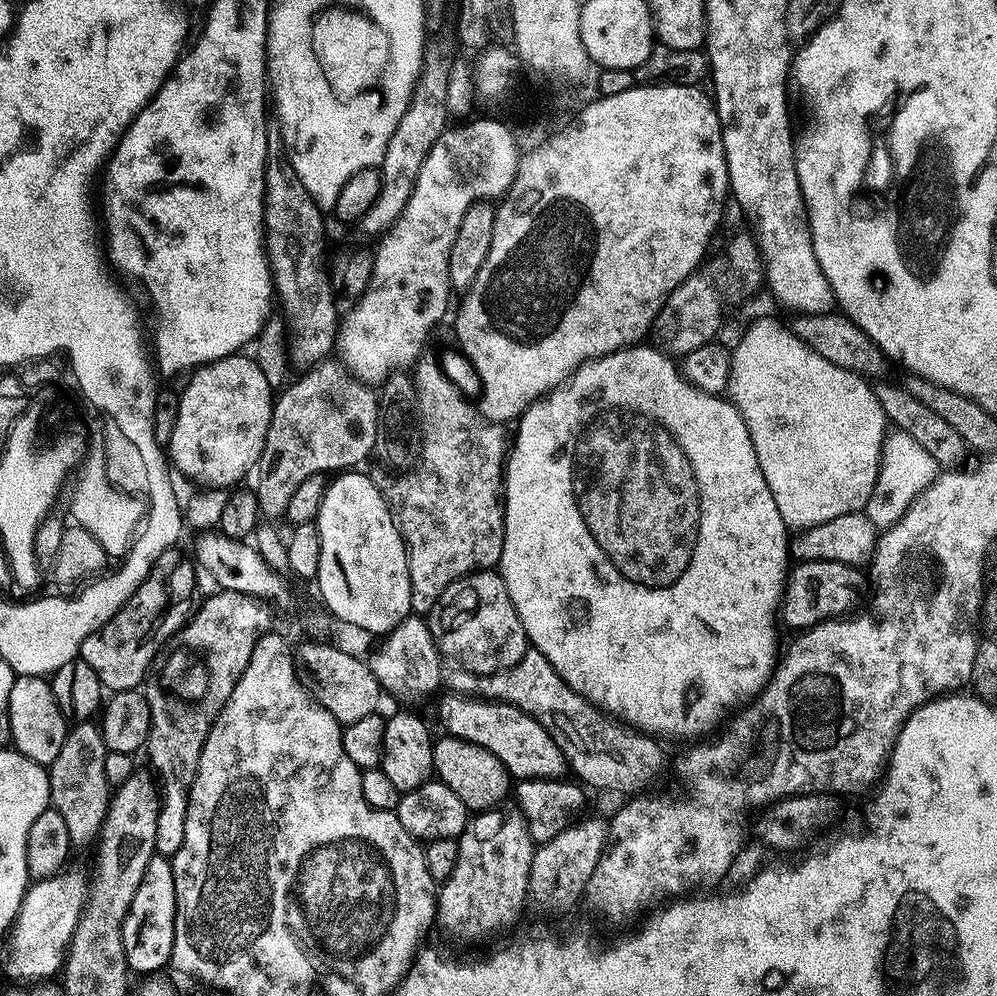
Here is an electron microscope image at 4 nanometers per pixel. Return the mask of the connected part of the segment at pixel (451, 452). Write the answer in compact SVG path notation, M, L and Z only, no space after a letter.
M425 350L420 353L414 365L414 383L416 385L416 398L418 401L418 423L422 429L422 443L420 455L414 470L407 473L408 478L404 482L404 489L400 492L396 504L394 500L394 515L396 524L400 528L400 536L404 539L404 548L408 551L408 569L410 570L410 602L412 612L416 614L427 614L432 611L438 602L440 595L458 578L470 575L471 572L481 570L492 570L499 565L502 546L504 545L504 505L502 503L502 481L506 471L506 444L504 448L504 432L499 423L487 420L480 413L479 407L471 399L468 399L458 390L450 378L446 376L441 368L441 361L436 356L432 357L431 351Z

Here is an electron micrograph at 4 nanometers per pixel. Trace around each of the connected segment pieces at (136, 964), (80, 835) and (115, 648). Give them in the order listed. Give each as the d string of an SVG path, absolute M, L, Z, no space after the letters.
M154 854L146 866L146 874L134 894L134 902L130 902L130 910L126 914L126 922L122 926L122 946L126 950L126 962L133 973L156 972L163 964L167 965L172 958L174 946L174 918L176 917L176 891L174 890L174 874L169 857Z
M76 722L69 727L62 742L62 750L58 750L58 758L50 765L48 774L48 787L50 789L50 804L58 814L66 821L66 830L70 830L70 838L73 845L88 843L94 836L101 833L104 826L104 819L108 813L108 802L110 799L110 789L106 782L106 754L108 748L104 745L104 739L99 727L92 722Z
M180 550L163 552L158 558L158 562L154 562L154 566L148 577L142 582L142 586L138 586L138 590L134 590L134 594L122 606L122 610L118 610L118 614L114 614L114 618L110 618L110 622L106 622L98 630L91 632L82 642L79 659L88 663L90 670L94 670L94 674L98 674L100 683L105 689L112 688L108 690L113 693L130 692L143 685L149 668L157 663L162 649L190 619L190 613L194 608L192 595L196 592L195 571L197 572L197 569L194 567L193 561L191 559L188 561Z

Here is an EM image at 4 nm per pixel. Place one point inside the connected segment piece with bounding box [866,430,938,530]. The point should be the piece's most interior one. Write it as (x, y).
(906, 469)

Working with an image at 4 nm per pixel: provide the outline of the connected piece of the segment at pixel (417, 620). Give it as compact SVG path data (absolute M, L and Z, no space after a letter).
M410 614L402 623L383 637L384 640L369 656L366 656L366 663L385 693L397 692L400 696L422 696L426 692L432 692L442 684L442 657L436 650L436 643L432 638L432 632L428 629L427 623L419 615Z

